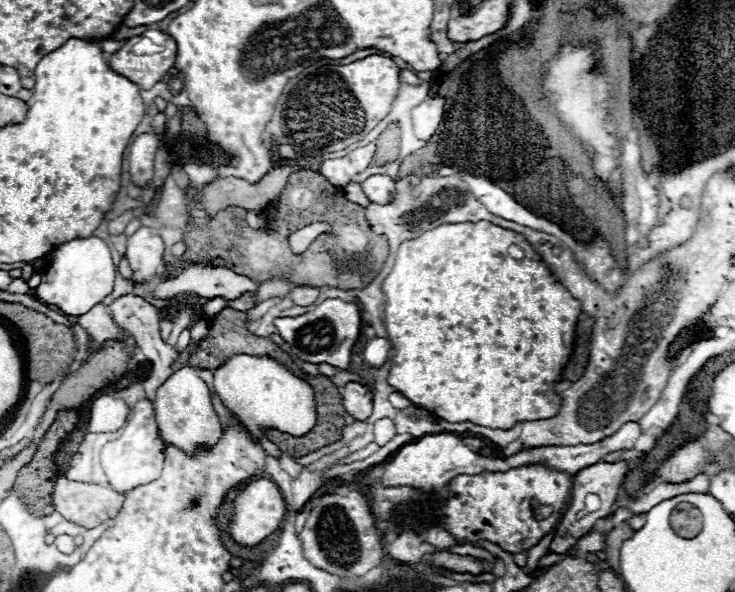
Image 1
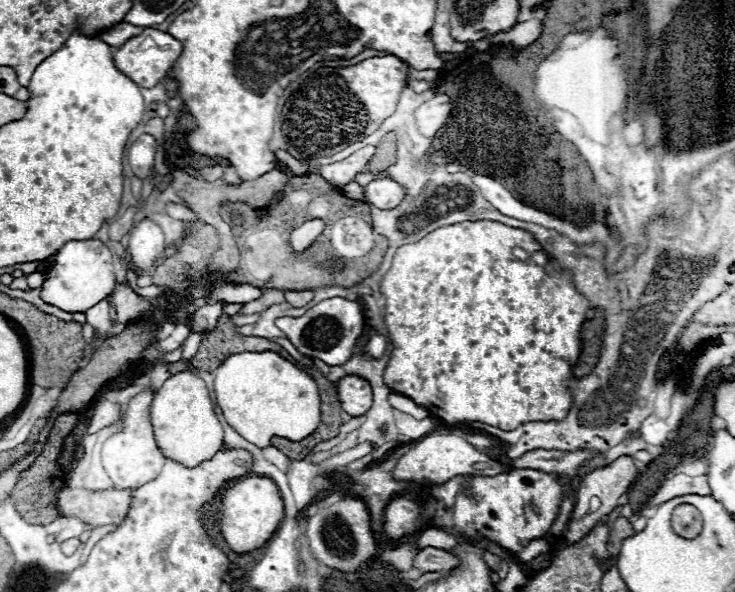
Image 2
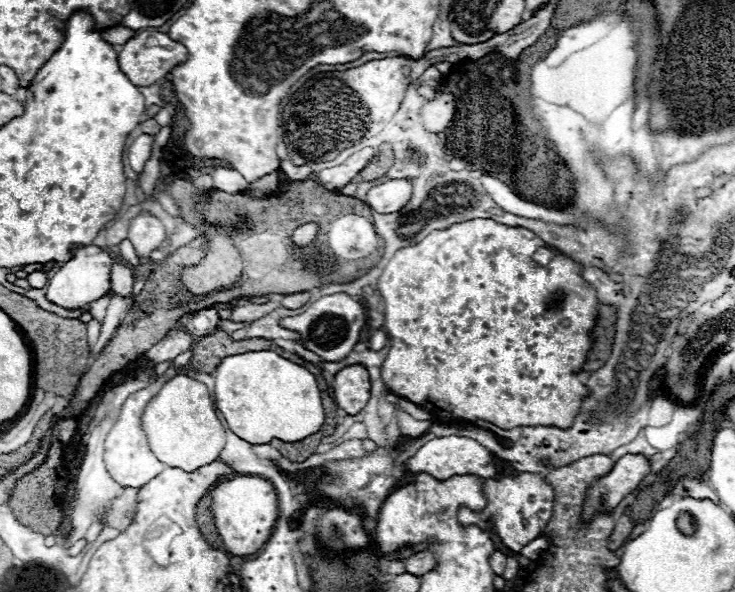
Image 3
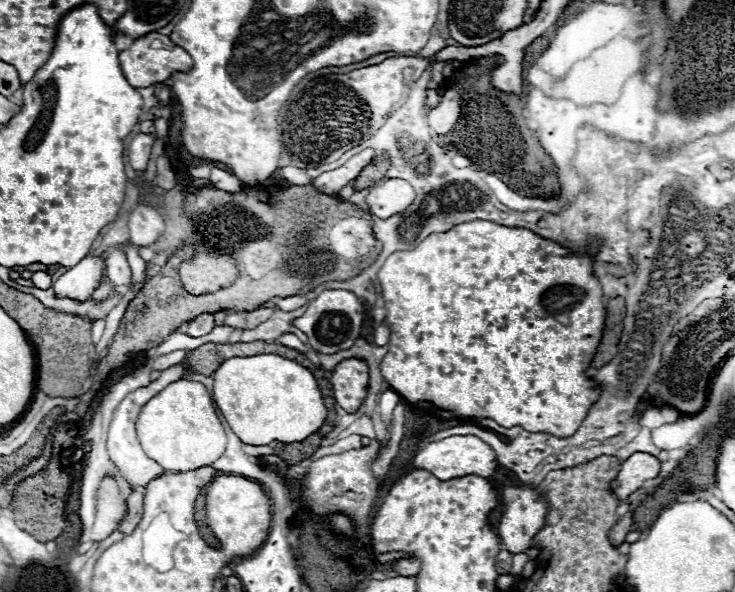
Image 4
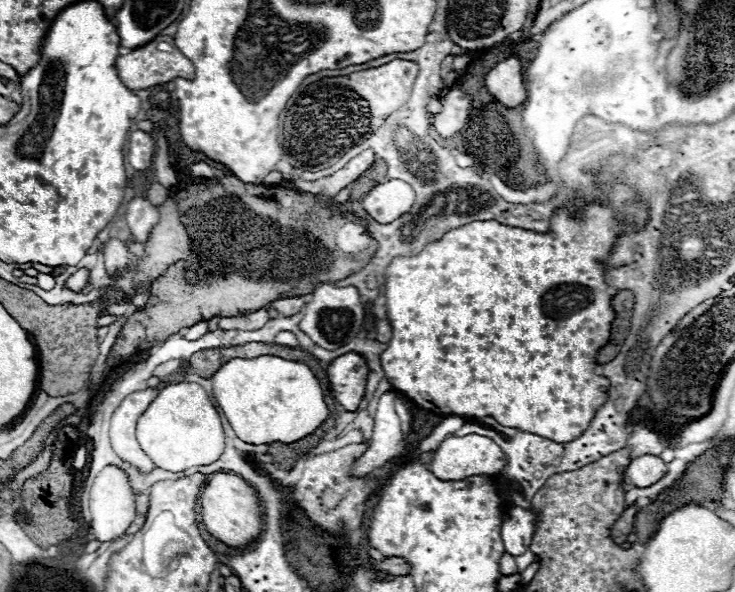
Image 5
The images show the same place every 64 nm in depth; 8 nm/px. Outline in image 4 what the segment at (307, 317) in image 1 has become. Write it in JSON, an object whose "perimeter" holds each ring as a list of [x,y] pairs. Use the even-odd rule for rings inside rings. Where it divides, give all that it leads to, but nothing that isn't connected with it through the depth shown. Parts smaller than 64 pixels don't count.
{"perimeter":[[[324,290],[316,300],[308,304],[306,314],[296,318],[292,324],[308,336],[308,346],[320,354],[336,354],[354,346],[354,340],[360,336],[364,322],[364,306],[356,294],[348,290]]]}

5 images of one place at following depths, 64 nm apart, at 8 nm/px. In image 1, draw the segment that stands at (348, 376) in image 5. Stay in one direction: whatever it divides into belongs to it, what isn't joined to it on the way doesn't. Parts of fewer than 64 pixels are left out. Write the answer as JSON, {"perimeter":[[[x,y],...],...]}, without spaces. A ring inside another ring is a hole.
{"perimeter":[[[348,382],[344,386],[344,408],[356,420],[366,420],[372,414],[372,394],[360,382]]]}

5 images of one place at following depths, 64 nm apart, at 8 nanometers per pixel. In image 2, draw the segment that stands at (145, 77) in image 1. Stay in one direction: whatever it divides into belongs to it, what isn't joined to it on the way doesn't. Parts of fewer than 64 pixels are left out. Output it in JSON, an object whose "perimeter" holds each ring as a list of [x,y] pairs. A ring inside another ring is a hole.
{"perimeter":[[[146,28],[140,36],[130,38],[114,52],[114,66],[140,88],[152,88],[166,76],[180,52],[182,44],[168,32]],[[144,38],[152,38],[156,46],[140,50],[140,42]]]}

